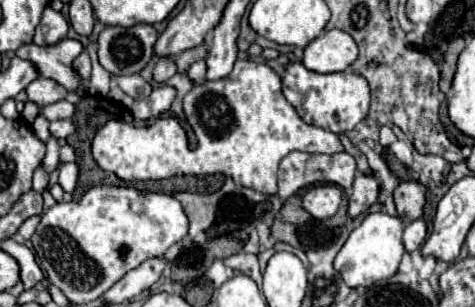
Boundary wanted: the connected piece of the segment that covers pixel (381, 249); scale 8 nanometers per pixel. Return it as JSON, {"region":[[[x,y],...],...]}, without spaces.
{"region":[[[387,213],[367,215],[363,219],[363,223],[351,231],[349,239],[345,241],[345,245],[341,247],[341,251],[337,253],[337,257],[333,261],[335,271],[343,277],[345,285],[349,285],[351,289],[369,287],[381,279],[393,277],[401,263],[401,257],[405,253],[403,241],[401,241],[403,229],[405,229],[405,223],[401,217],[391,217]]]}

